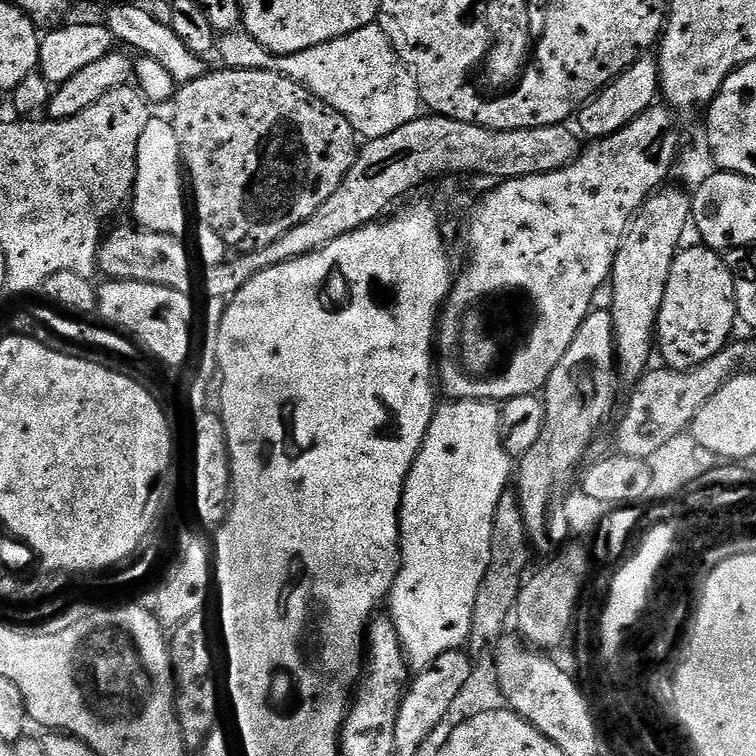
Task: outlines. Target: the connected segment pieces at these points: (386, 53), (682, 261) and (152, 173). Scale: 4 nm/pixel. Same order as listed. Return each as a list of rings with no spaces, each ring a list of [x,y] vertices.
[[[379,23],[362,26],[362,30],[354,30],[354,34],[346,34],[337,40],[310,46],[310,50],[286,54],[282,60],[284,64],[288,64],[287,75],[302,78],[305,88],[310,89],[319,100],[325,100],[330,107],[337,108],[352,123],[353,130],[368,140],[390,134],[398,130],[398,126],[406,126],[406,122],[421,115],[422,101],[416,77],[412,69],[400,59],[392,38],[384,33]]]
[[[681,247],[674,258],[674,270],[670,272],[670,282],[666,286],[666,298],[660,311],[658,325],[658,352],[664,355],[663,363],[669,368],[690,368],[717,356],[722,349],[728,347],[733,339],[732,331],[738,325],[736,306],[736,274],[723,260],[721,253],[715,248]]]
[[[153,118],[146,122],[142,138],[138,138],[138,158],[136,159],[136,184],[132,188],[130,209],[136,217],[135,223],[167,236],[185,235],[190,216],[190,200],[186,195],[186,169],[180,159],[178,134],[171,119]]]

